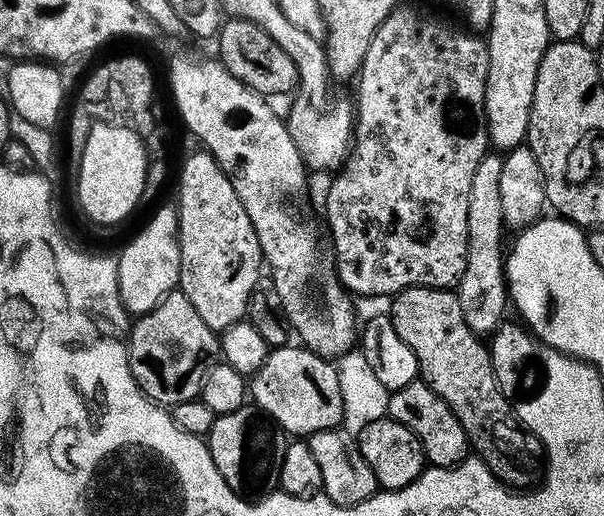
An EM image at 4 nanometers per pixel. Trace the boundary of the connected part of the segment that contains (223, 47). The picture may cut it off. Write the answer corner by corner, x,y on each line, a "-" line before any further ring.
233,18
223,19
222,26
216,37
218,43
217,59
222,61
225,68
244,86
248,86
253,92
259,92
267,98
282,96
293,93
298,87
298,71
296,62
288,58
284,50
256,22
247,20
236,20

